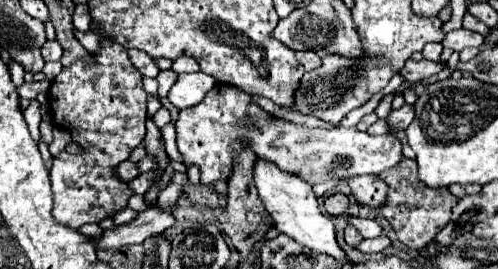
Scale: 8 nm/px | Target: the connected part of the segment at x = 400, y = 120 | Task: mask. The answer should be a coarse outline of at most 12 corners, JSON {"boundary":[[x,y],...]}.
{"boundary":[[405,104],[387,116],[389,132],[405,130],[413,120],[413,106]]}

